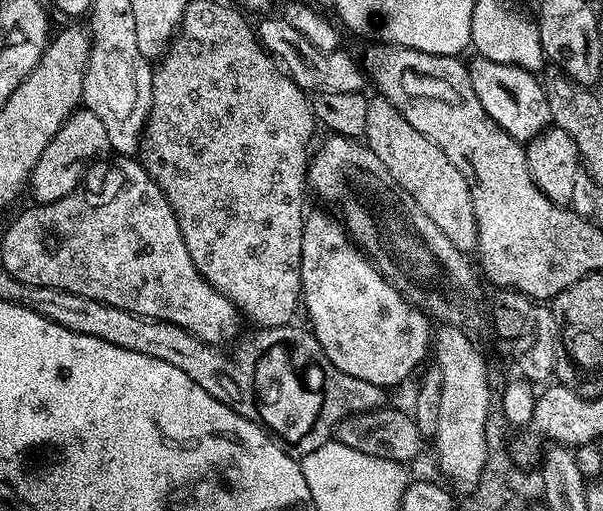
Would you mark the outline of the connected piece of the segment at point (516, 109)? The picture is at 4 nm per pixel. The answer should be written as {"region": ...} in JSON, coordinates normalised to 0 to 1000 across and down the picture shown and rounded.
{"region":[[[788,110],[788,119],[778,121],[779,153],[783,155],[783,178],[789,178],[789,194],[796,194],[796,209],[809,217],[809,225],[842,264],[849,264],[857,276],[877,280],[899,260],[914,250],[915,239],[910,221],[909,194],[904,192],[904,170],[884,141],[869,131],[844,127],[842,123],[813,121],[809,115]]]}

